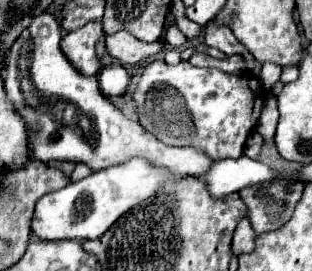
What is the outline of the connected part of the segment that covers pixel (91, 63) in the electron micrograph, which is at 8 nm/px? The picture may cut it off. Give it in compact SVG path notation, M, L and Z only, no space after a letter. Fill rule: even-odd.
M88 22L82 28L76 28L62 38L62 52L66 56L70 56L72 64L80 72L94 76L102 68L98 62L98 56L94 52L94 46L102 36L104 36L102 24L100 22Z

